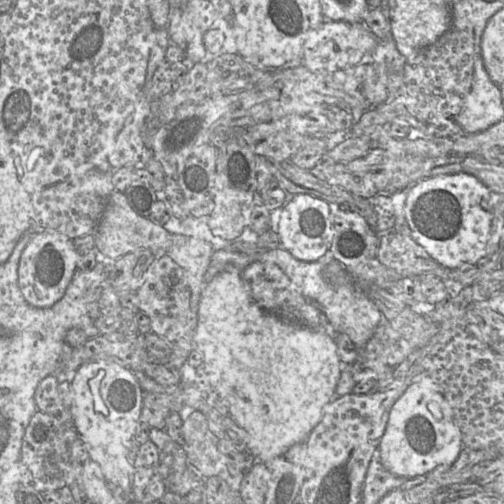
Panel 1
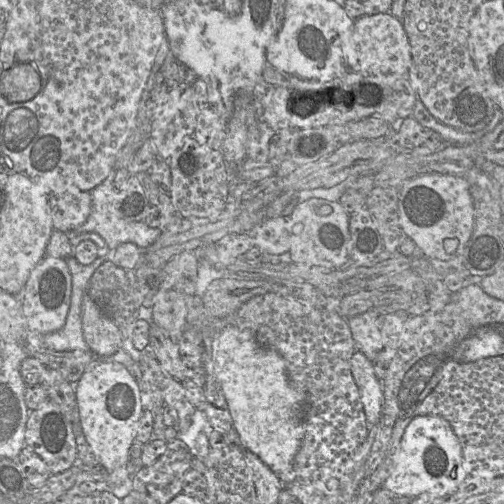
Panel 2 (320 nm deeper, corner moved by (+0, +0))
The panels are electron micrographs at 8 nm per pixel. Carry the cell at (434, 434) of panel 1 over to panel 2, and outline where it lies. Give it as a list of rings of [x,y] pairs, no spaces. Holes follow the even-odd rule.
[[[423,415],[413,418],[405,428],[392,471],[382,487],[407,498],[448,497],[458,490],[467,475],[462,447],[450,423],[438,415]]]

